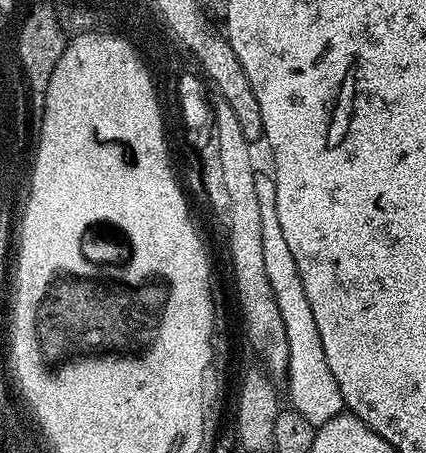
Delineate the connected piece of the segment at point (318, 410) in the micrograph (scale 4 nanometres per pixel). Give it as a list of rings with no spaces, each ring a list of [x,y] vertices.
[[[258,175],[255,179],[255,196],[259,199],[259,216],[263,222],[263,263],[269,265],[267,283],[271,283],[271,295],[275,295],[275,307],[279,307],[283,331],[287,333],[287,372],[284,380],[289,381],[288,404],[299,411],[307,423],[316,427],[342,413],[345,400],[339,391],[339,383],[335,383],[335,375],[331,375],[331,367],[327,367],[323,339],[319,339],[319,327],[315,327],[315,311],[311,311],[307,291],[303,291],[303,279],[299,275],[299,267],[295,267],[287,239],[283,239],[279,211],[275,207],[276,190],[277,184],[272,176]]]

